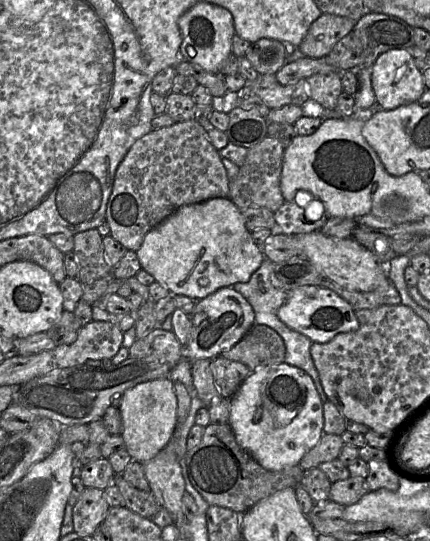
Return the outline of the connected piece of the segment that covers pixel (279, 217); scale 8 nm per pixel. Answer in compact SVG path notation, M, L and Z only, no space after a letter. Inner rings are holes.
M284 202L274 212L276 231L286 235L306 234L318 231L329 219L326 214L320 220L310 220L305 215L306 209L295 202Z

